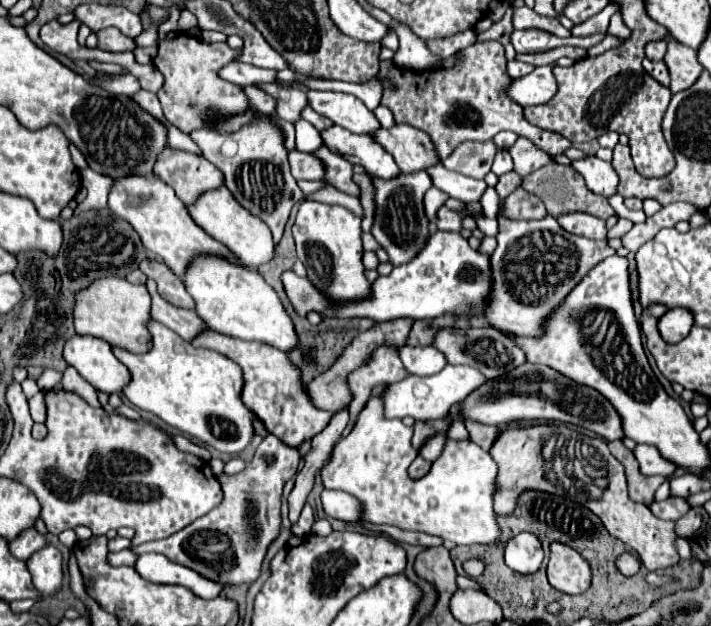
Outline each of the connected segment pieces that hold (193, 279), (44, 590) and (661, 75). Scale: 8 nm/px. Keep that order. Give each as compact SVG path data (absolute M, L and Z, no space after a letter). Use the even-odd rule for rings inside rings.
M202 256L188 266L184 284L196 300L196 314L208 324L210 330L246 342L264 342L282 352L292 352L298 346L292 318L288 316L274 288L268 286L256 270L236 266L216 256Z
M46 544L44 550L40 550L40 554L32 554L32 558L28 558L26 566L28 566L28 570L32 574L32 582L34 582L36 590L42 594L42 598L52 596L60 590L62 556L56 550L56 546Z
M644 58L644 68L646 68L646 72L654 78L654 80L658 80L660 84L664 84L664 86L668 86L668 82L670 82L670 76L668 76L668 68L664 66L664 60L660 60L660 62L652 62L652 60L648 60L648 58Z

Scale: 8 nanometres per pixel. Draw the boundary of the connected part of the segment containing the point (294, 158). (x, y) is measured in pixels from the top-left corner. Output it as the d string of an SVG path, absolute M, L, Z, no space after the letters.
M290 152L290 168L296 180L322 180L324 178L324 164L316 158L314 152Z

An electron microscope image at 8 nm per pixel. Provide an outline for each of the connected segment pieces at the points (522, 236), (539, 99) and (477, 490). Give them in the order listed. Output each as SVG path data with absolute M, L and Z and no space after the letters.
M516 172L502 174L496 184L496 192L500 198L498 212L498 246L492 260L492 276L494 290L492 302L488 304L486 318L458 318L452 314L434 318L434 320L418 320L408 336L408 344L426 346L432 344L432 334L444 326L484 326L484 322L492 328L514 332L518 336L538 336L542 330L542 320L558 306L564 296L594 268L600 260L614 254L614 250L606 244L606 240L588 240L574 234L568 234L552 216L542 220L510 220L502 214L505 198L522 182L522 176Z
M538 66L530 74L514 78L504 92L520 106L536 106L544 104L556 94L556 80L550 66Z
M372 398L366 404L366 408L360 412L358 422L352 428L352 432L334 446L330 460L322 466L320 478L322 478L324 488L344 490L350 496L354 496L362 508L360 522L370 522L376 526L390 524L390 526L398 526L402 530L428 532L428 534L440 536L444 540L452 540L458 546L496 542L500 538L500 526L498 526L498 518L494 512L494 496L498 490L498 486L496 486L498 466L492 460L492 456L470 440L456 442L456 440L448 438L442 456L432 464L430 472L420 480L412 480L412 478L408 478L408 472L406 472L414 458L410 438L412 438L412 428L404 426L402 420L398 420L398 418L386 420L382 416L380 398Z

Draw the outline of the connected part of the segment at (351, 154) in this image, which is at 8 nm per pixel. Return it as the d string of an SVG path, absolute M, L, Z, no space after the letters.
M332 126L322 132L324 146L328 146L334 154L348 158L348 162L362 166L374 178L396 178L400 176L400 168L394 158L370 136L352 134L342 126Z

